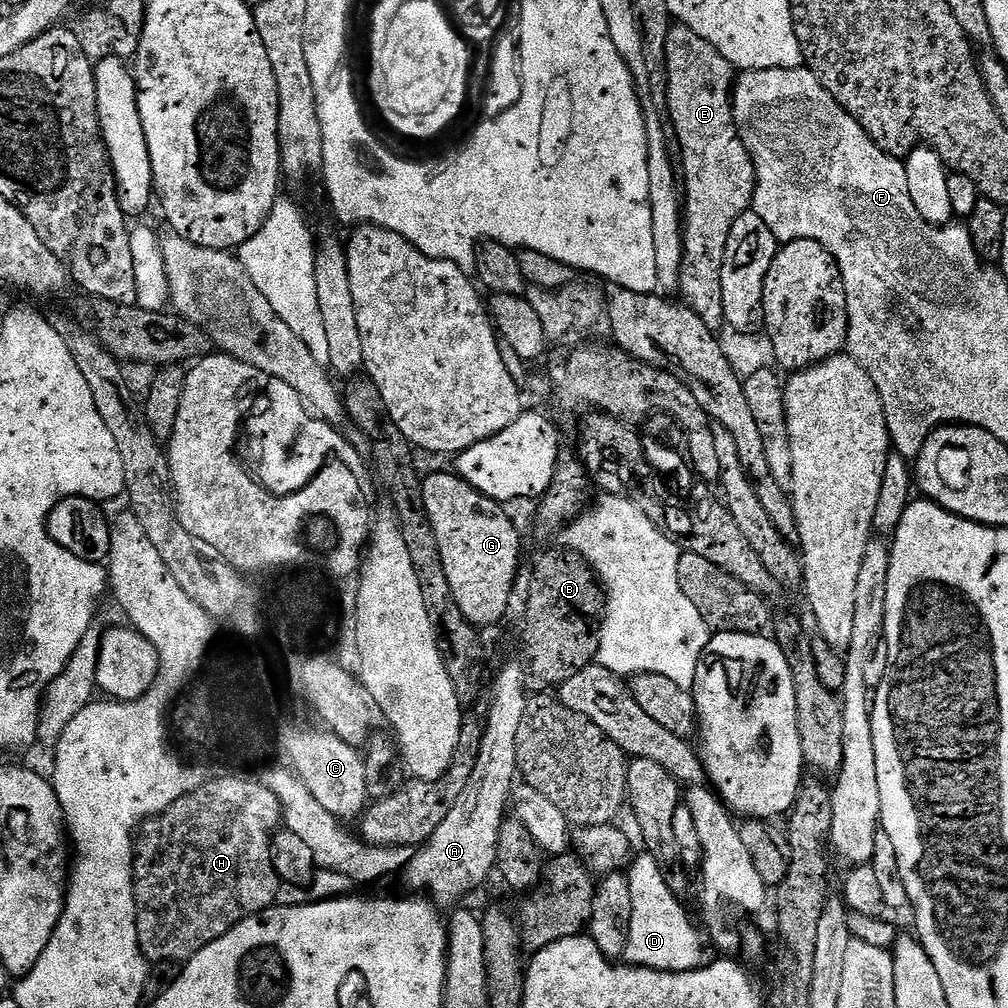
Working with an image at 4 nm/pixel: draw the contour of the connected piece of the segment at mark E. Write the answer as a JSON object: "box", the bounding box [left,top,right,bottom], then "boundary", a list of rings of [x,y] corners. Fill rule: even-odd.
{"box":[666,27,756,330],"boundary":[[[673,27],[666,38],[666,116],[671,131],[672,128],[676,131],[675,143],[676,140],[680,143],[678,168],[682,173],[684,253],[679,295],[713,330],[724,324],[722,262],[726,258],[726,242],[730,230],[734,230],[734,222],[751,209],[752,192],[756,189],[754,162],[736,133],[732,113],[734,71],[727,59],[731,60],[717,45],[698,38],[689,28]]]}

